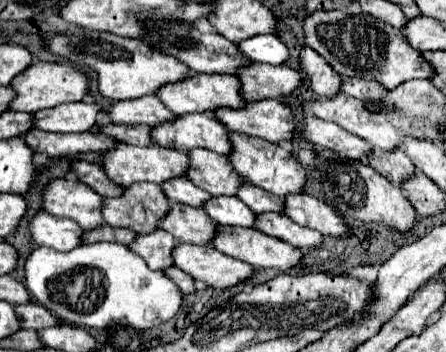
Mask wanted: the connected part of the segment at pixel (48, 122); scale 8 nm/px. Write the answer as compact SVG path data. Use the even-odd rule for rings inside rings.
M87 101L65 103L53 109L39 109L33 113L33 129L61 133L89 131L95 125L95 117L99 111L101 111L99 105Z

